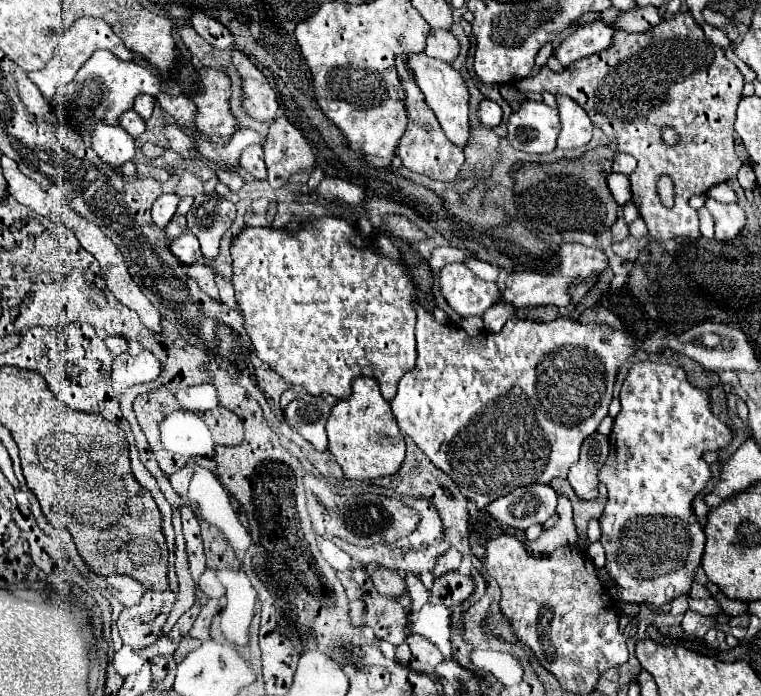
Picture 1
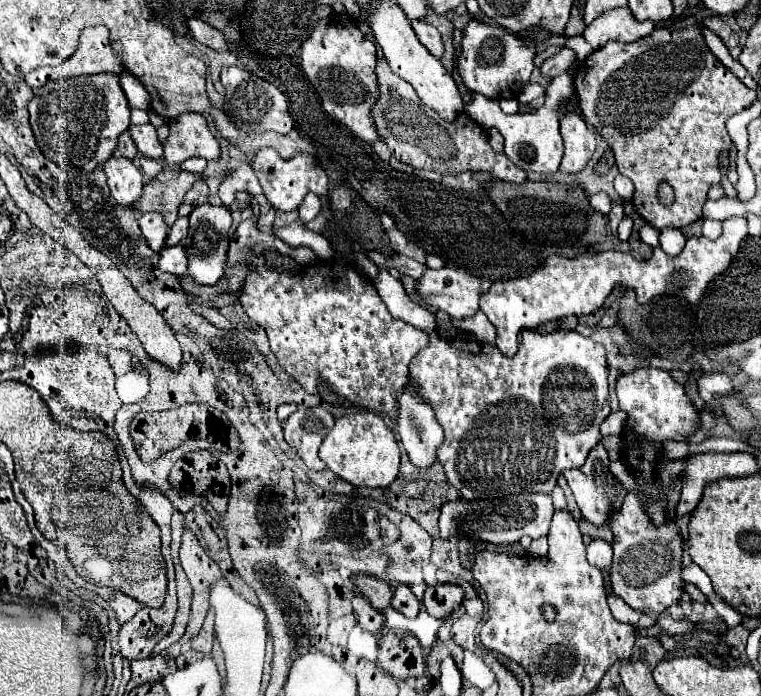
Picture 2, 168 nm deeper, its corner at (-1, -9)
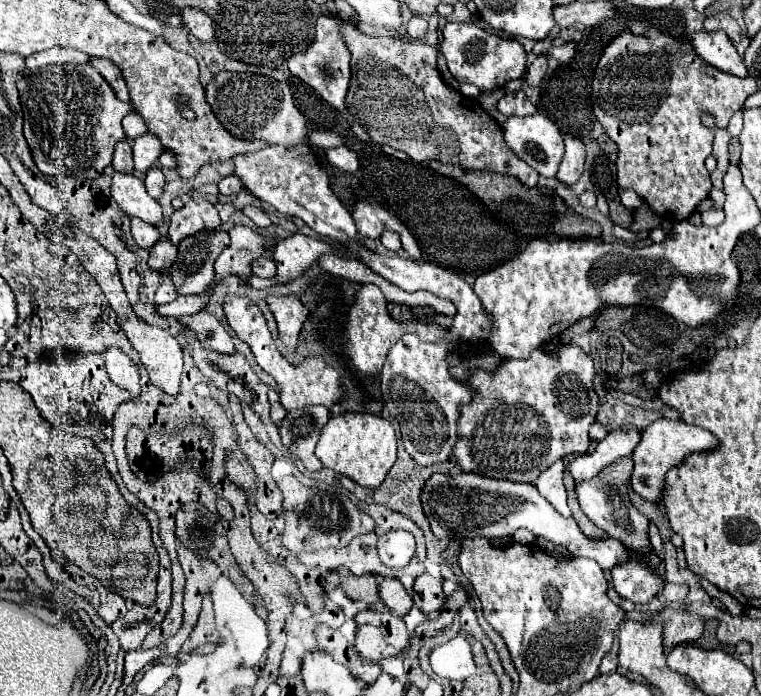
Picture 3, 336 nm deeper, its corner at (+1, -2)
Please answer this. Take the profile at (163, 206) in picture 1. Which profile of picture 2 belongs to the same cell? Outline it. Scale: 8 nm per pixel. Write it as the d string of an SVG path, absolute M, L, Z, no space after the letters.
M143 213L139 217L139 227L143 233L143 239L149 243L153 251L161 251L167 237L167 227L161 213Z

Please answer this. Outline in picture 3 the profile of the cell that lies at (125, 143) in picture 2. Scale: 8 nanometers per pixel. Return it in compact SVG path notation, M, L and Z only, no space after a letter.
M127 140L117 142L115 154L113 154L113 168L119 172L133 172L133 152Z

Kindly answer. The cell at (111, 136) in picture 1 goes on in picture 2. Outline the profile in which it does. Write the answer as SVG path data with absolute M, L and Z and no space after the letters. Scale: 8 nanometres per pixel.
M113 155L103 163L103 171L115 201L123 207L135 207L143 195L143 177L133 161Z

